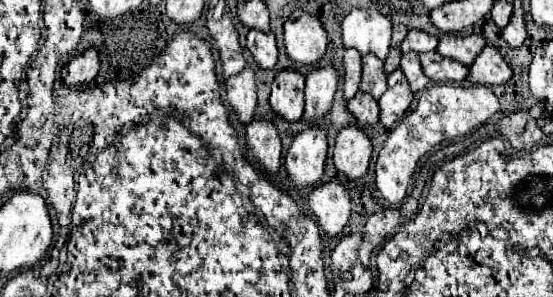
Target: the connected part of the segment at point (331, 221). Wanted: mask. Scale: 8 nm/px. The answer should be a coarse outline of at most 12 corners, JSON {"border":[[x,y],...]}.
{"border":[[336,180],[314,188],[308,206],[328,238],[350,218],[350,196]]}

